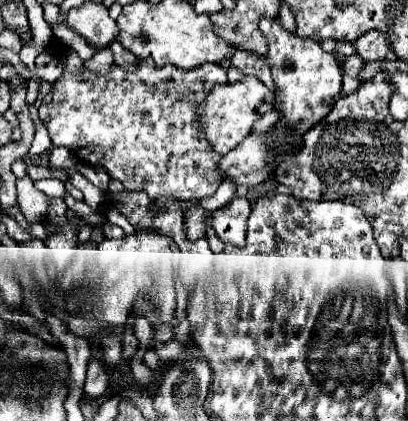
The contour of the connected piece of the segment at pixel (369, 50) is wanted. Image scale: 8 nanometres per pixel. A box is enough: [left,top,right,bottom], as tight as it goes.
[355,30,391,62]

